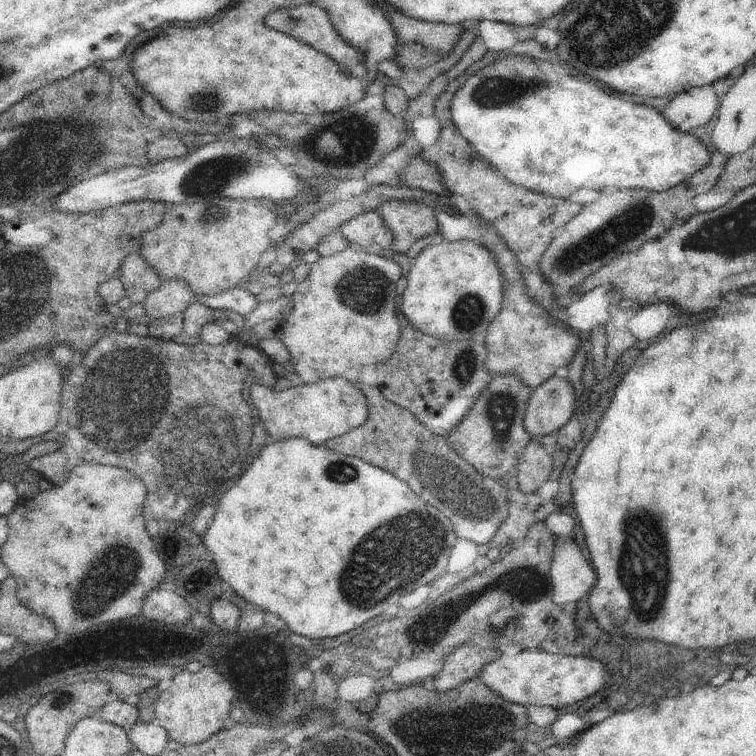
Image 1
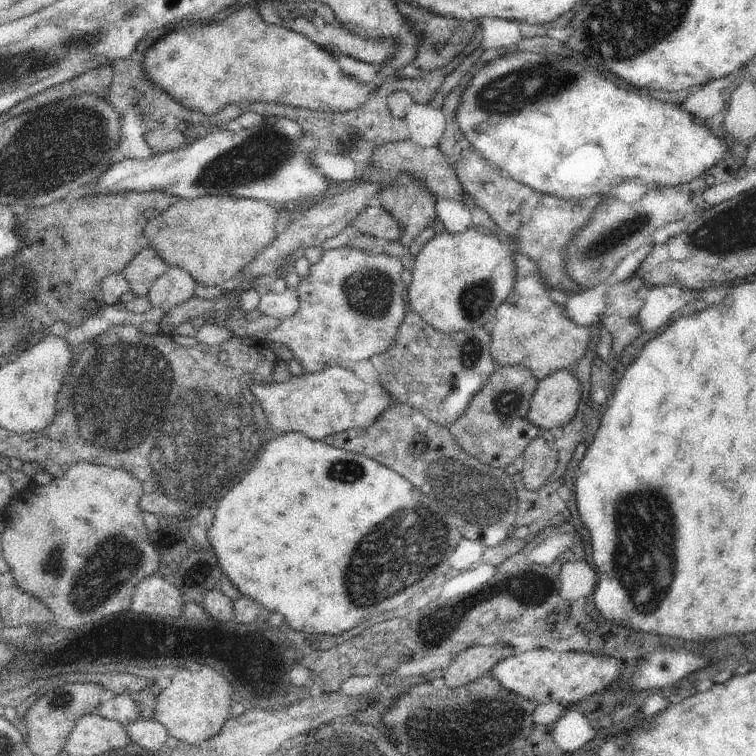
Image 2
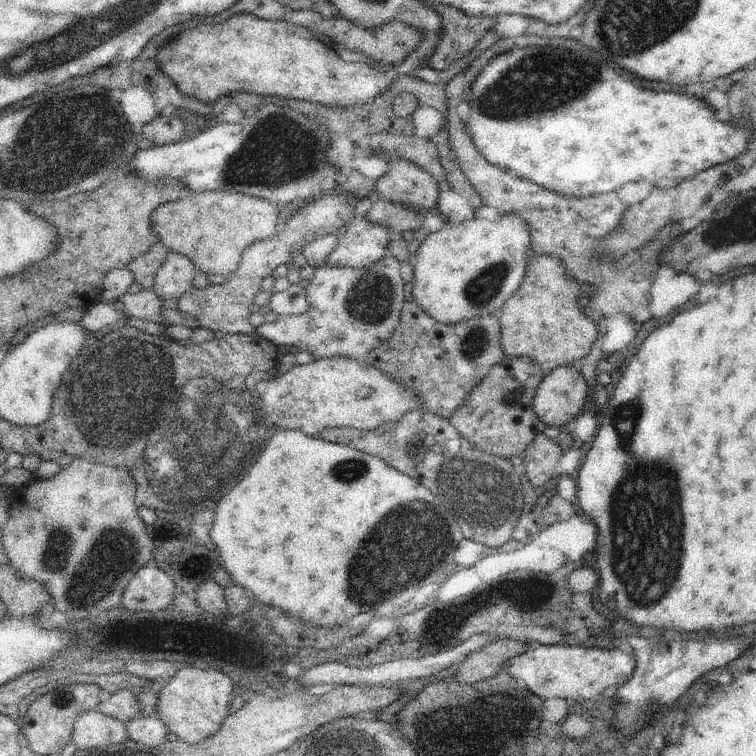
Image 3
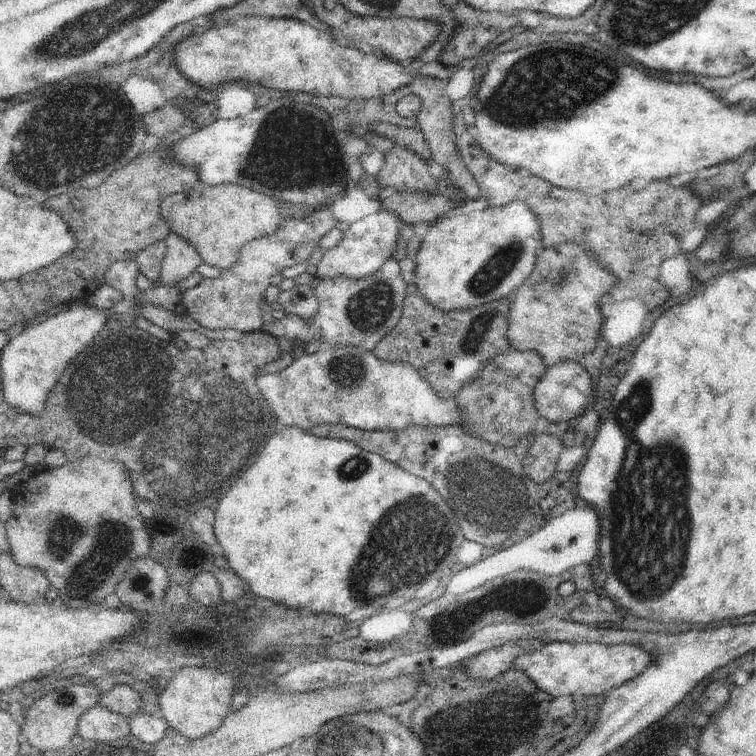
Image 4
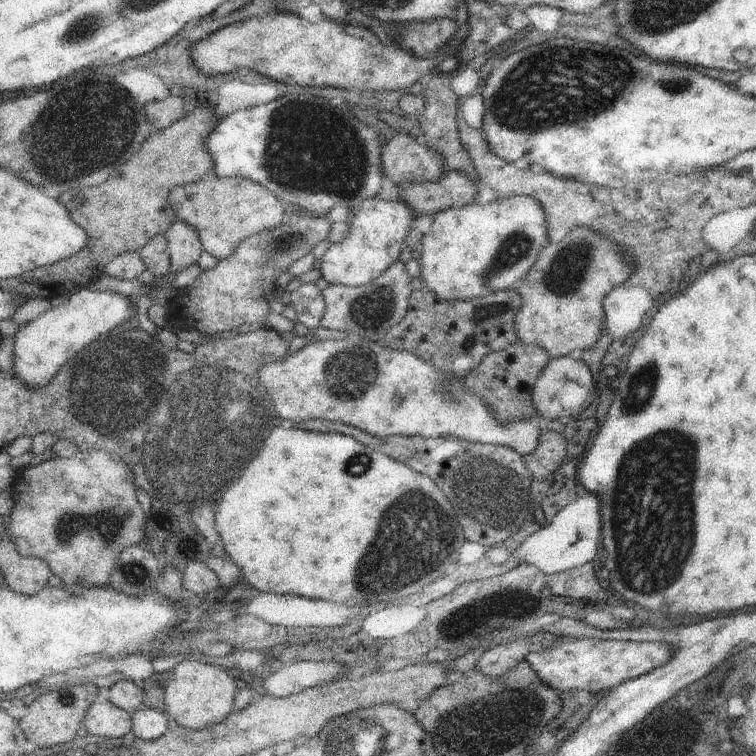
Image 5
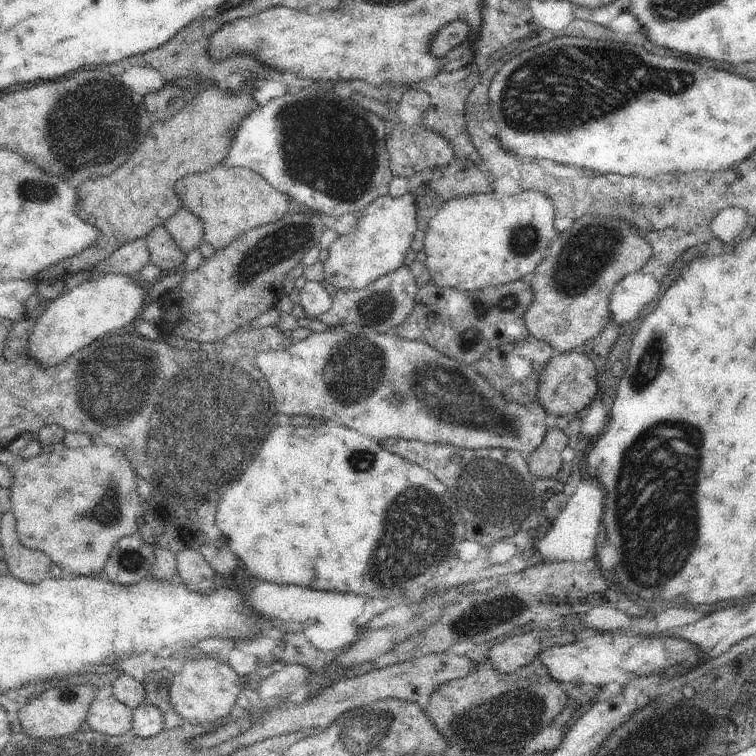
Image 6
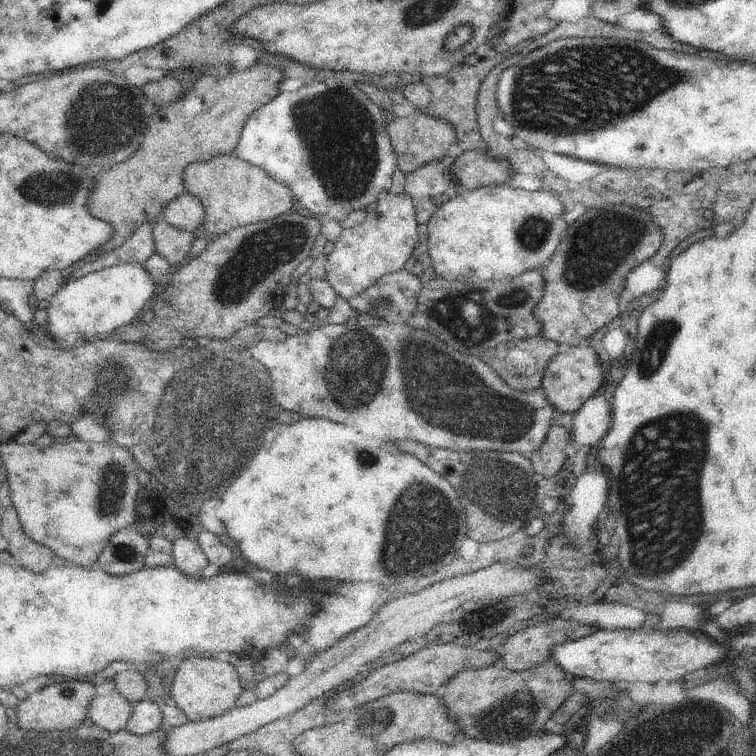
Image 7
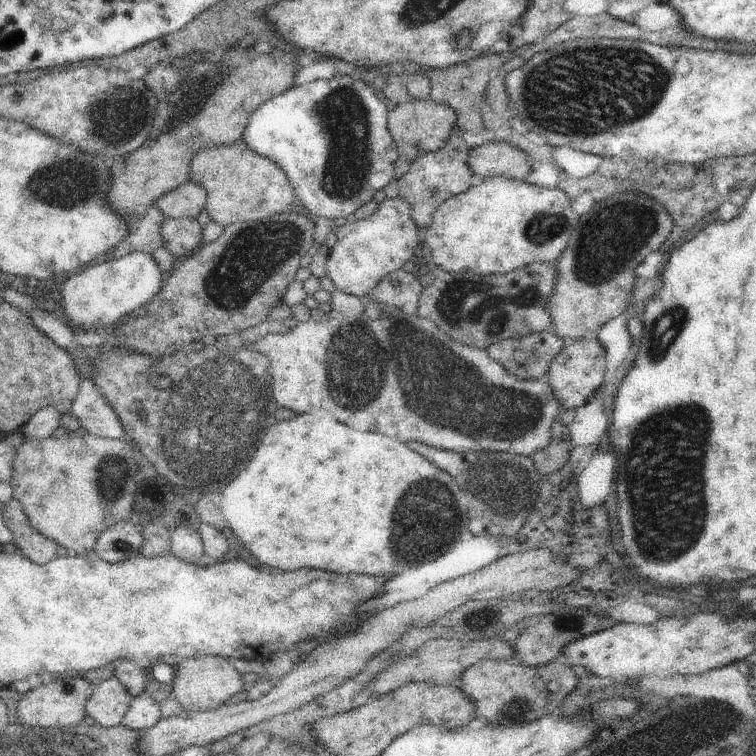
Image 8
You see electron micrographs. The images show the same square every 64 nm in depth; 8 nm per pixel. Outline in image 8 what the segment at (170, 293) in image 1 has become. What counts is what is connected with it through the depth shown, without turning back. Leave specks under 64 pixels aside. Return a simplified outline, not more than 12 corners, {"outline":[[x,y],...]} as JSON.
{"outline":[[187,180],[155,202],[165,218],[197,218],[207,192]]}

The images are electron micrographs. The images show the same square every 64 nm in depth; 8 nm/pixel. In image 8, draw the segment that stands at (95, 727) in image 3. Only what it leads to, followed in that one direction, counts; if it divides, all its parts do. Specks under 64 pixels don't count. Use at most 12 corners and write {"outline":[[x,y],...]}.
{"outline":[[109,672],[95,682],[85,712],[95,724],[121,724],[133,696]]}

